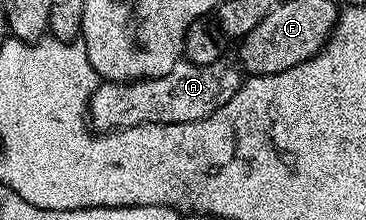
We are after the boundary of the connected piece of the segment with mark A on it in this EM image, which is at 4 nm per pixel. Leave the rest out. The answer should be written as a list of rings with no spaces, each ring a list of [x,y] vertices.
[[[222,57],[211,65],[195,65],[188,61],[176,63],[163,77],[154,79],[136,79],[133,83],[111,83],[108,81],[98,82],[95,93],[89,98],[87,119],[92,130],[97,133],[122,131],[128,127],[138,127],[148,123],[192,123],[215,113],[219,105],[227,105],[231,97],[243,82],[243,72],[236,62],[228,63],[228,58]]]

